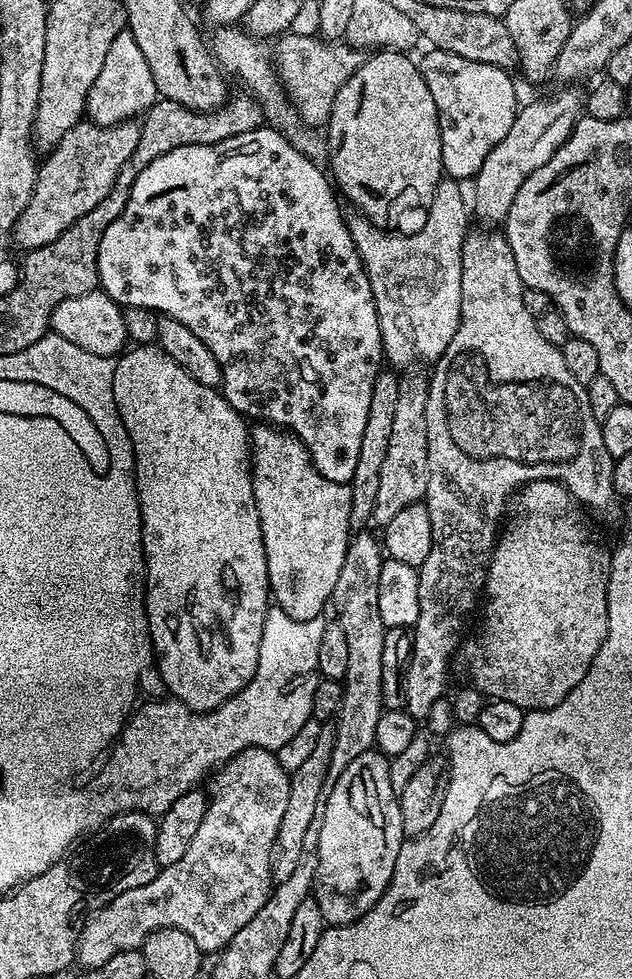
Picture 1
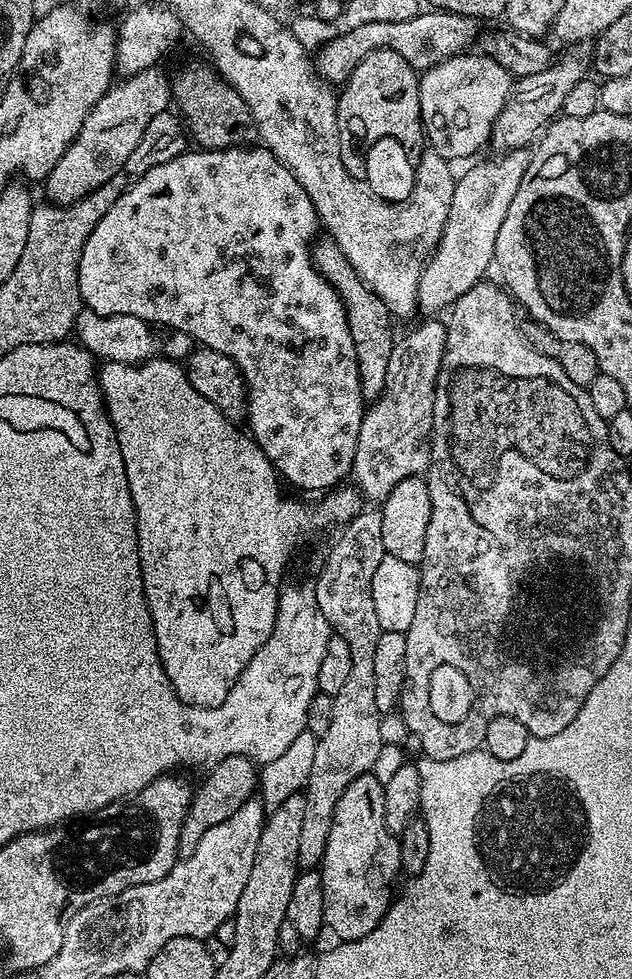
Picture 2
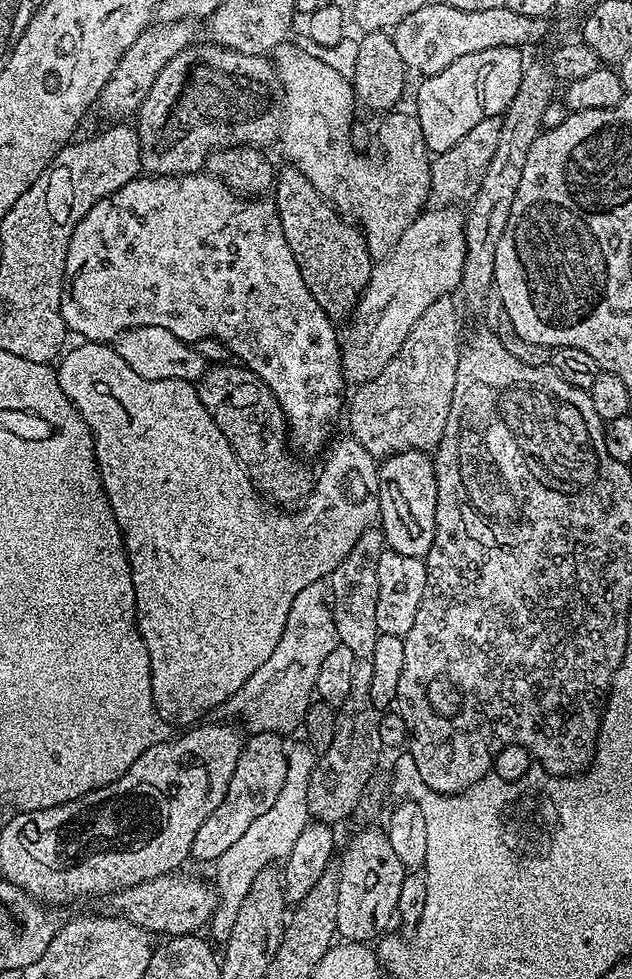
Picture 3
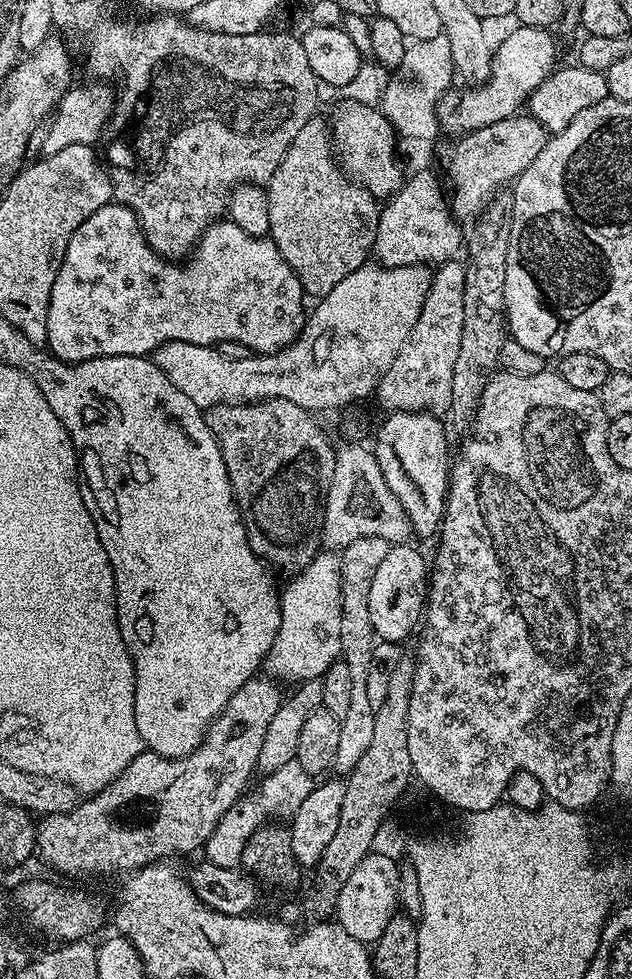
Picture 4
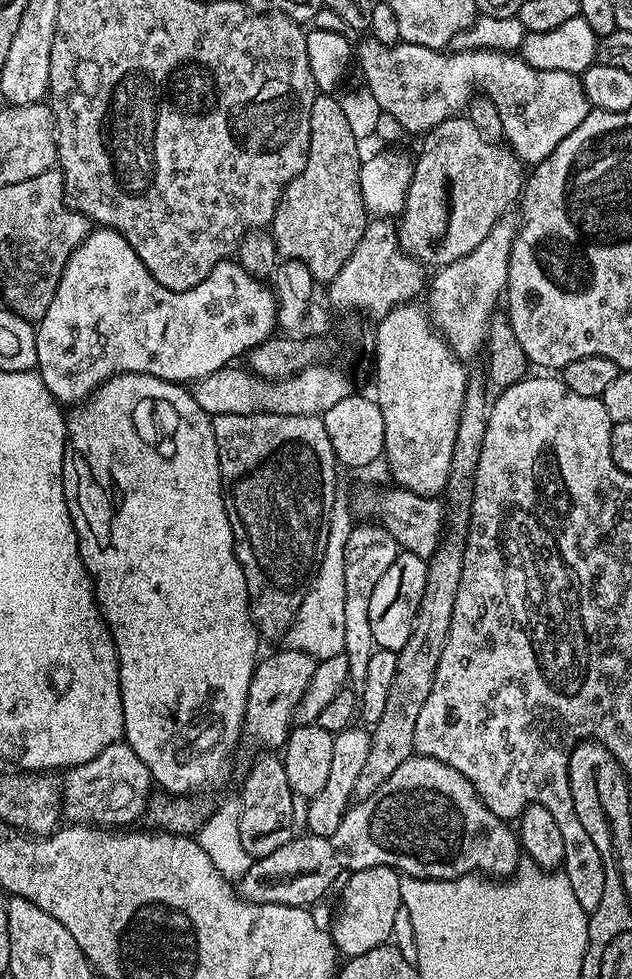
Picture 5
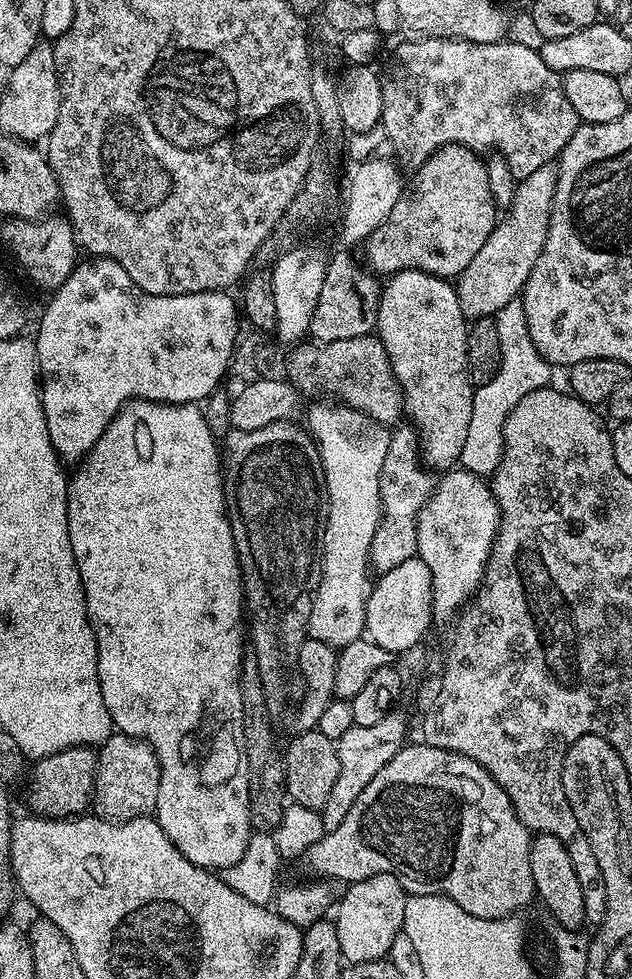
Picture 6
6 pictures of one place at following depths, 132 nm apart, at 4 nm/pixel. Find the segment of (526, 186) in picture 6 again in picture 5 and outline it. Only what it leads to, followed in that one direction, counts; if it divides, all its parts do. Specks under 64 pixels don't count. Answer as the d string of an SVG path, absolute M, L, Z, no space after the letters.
M505 214L490 230L486 238L465 257L441 267L436 277L431 277L427 289L426 307L441 336L447 340L453 352L461 358L468 358L471 352L485 347L488 321L497 311L499 302L508 287L508 263L518 231L517 217Z

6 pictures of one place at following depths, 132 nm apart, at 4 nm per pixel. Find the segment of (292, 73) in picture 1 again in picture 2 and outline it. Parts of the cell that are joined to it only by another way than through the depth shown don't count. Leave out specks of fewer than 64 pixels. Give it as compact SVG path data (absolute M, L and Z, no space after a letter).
M439 10L421 11L419 16L406 22L365 22L362 26L341 31L332 41L322 45L314 56L314 71L329 85L342 86L350 78L350 74L354 74L366 54L389 48L394 50L394 54L402 54L410 67L423 74L452 56L467 53L471 49L468 47L476 40L476 24L478 20L475 16Z

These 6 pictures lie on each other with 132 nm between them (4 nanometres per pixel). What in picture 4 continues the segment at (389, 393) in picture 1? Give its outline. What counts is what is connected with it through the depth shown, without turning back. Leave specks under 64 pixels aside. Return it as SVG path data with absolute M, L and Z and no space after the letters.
M323 115L311 116L298 130L290 150L282 158L278 170L268 179L266 191L270 202L270 230L268 236L278 246L278 254L286 258L290 270L300 279L305 293L309 297L319 298L330 294L346 274L354 274L363 264L369 263L376 247L376 231L380 221L381 205L377 197L356 183L343 168L334 155L334 145L330 124Z

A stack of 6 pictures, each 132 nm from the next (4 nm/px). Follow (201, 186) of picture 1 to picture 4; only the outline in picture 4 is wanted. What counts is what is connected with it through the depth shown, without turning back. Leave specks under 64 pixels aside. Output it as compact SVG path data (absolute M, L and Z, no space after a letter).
M113 202L102 206L102 210L94 210L94 214L90 214L90 218L86 218L86 222L82 222L82 226L78 226L78 230L74 230L74 234L70 238L64 261L58 270L58 278L54 282L54 290L50 290L46 348L56 359L64 360L68 364L77 364L99 356L151 357L152 353L156 351L156 347L168 340L194 342L209 346L218 346L224 340L229 340L230 342L242 342L243 346L250 349L253 354L271 354L277 351L278 346L290 345L300 335L306 319L304 300L306 301L306 293L300 284L300 279L294 274L294 270L290 270L286 258L282 258L282 254L278 254L278 246L274 246L271 238L246 234L246 230L242 230L242 226L238 226L233 220L221 218L204 231L200 243L196 245L190 259L181 266L179 263L169 262L157 254L146 242L144 231L140 229L139 218L126 205Z

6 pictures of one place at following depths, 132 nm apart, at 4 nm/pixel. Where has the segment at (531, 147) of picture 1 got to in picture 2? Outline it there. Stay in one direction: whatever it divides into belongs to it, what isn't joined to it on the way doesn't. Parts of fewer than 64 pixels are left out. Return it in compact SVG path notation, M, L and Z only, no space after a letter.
M515 148L492 159L496 160L484 160L459 173L444 233L436 243L435 252L424 265L420 279L418 308L421 313L440 314L436 312L443 308L444 311L451 309L456 300L466 294L466 290L487 277L484 275L488 267L493 267L498 230L502 230L502 221L506 218L506 210L510 210L510 202L514 202L514 194L518 194L518 186L522 186L530 152L528 148Z

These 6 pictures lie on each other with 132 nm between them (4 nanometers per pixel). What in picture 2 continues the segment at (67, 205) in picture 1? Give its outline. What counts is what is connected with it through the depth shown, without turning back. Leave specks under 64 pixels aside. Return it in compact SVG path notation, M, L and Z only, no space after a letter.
M160 66L144 69L133 76L123 77L86 114L82 130L70 142L66 154L58 158L46 181L47 199L57 206L67 206L98 190L114 174L124 171L126 158L134 154L134 146L142 142L146 126L157 114L169 111L172 99L172 80Z

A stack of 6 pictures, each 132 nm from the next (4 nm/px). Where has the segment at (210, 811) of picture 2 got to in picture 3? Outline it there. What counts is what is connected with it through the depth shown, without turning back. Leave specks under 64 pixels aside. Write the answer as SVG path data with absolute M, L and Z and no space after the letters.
M252 732L243 741L238 754L238 766L234 766L234 774L230 778L230 786L218 802L218 810L198 826L198 834L194 834L194 846L191 859L208 860L215 862L246 834L249 826L270 806L274 806L278 794L282 791L282 782L286 782L286 770L288 769L288 748L284 744L285 737L279 732Z

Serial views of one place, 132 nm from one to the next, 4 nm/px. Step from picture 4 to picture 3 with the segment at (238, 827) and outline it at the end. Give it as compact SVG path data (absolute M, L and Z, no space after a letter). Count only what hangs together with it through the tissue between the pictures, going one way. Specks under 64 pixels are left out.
M307 742L291 745L288 748L286 782L282 782L282 791L279 792L274 806L270 806L270 810L266 810L266 814L260 815L246 830L246 834L242 834L242 838L238 838L238 842L234 842L234 846L230 846L230 850L226 850L226 854L222 854L222 858L215 860L214 888L218 893L218 903L216 912L210 921L213 941L228 941L230 930L234 930L234 918L238 918L238 906L242 906L242 898L246 898L246 894L250 892L250 885L254 882L254 878L262 869L288 856L298 834L302 834L302 830L306 830L306 826L310 823L306 790L310 786L310 774L314 770L317 759L317 752Z

